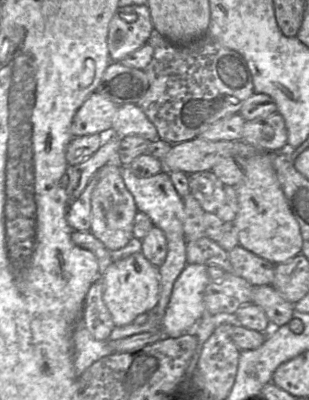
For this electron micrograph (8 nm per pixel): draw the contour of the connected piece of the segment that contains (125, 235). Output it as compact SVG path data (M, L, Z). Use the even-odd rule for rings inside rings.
M117 160L100 168L99 182L91 196L91 228L90 232L110 250L125 247L134 237L134 219L138 212L134 198L128 191L120 174Z

